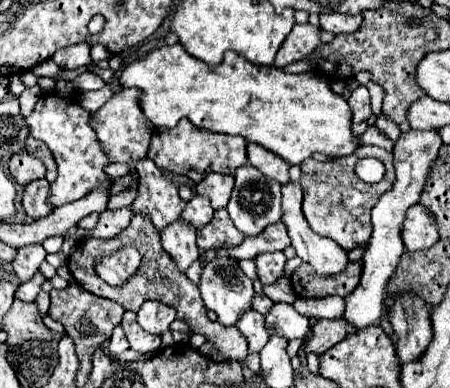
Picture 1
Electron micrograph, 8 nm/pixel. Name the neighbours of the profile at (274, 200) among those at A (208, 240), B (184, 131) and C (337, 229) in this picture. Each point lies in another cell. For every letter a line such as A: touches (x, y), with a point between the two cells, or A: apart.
A: touches (233, 223)
B: touches (239, 167)
C: apart

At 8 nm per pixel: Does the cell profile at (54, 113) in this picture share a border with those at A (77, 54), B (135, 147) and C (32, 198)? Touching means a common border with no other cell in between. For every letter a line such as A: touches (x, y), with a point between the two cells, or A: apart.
A: apart
B: touches (97, 139)
C: touches (48, 196)

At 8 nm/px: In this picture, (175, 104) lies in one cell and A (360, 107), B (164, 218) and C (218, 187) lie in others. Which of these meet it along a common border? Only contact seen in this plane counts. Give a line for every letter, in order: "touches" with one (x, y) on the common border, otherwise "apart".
A: touches (350, 111)
B: apart
C: apart

